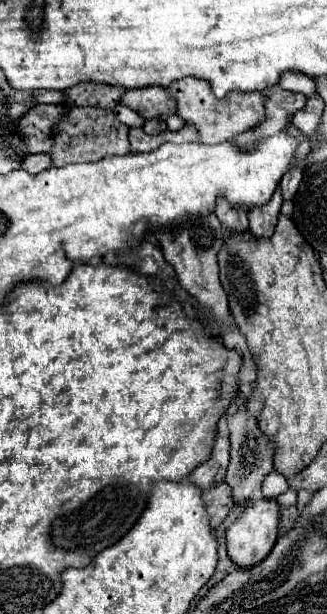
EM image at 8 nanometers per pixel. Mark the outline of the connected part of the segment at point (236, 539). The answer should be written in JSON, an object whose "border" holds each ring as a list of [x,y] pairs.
{"border":[[[257,499],[249,501],[245,511],[237,517],[237,521],[227,529],[227,551],[229,557],[239,567],[253,567],[259,559],[265,559],[277,541],[279,527],[279,505],[275,499]]]}

